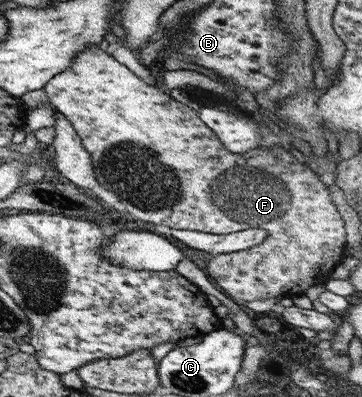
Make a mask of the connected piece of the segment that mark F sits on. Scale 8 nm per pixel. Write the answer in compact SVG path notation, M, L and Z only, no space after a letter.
M87 46L85 50L79 50L75 58L71 58L71 64L61 70L61 73L49 78L49 81L42 87L47 95L47 100L57 109L65 119L69 121L75 133L79 136L82 146L89 153L91 164L95 172L95 181L98 182L99 188L112 192L122 203L127 206L127 213L131 213L139 223L163 225L170 229L183 229L207 234L229 234L247 229L263 229L266 237L262 243L254 247L232 252L219 254L213 257L206 264L207 275L213 279L215 286L219 287L223 294L229 299L237 302L241 307L247 301L261 301L261 299L291 298L304 294L309 287L316 284L324 285L330 278L330 272L343 259L344 239L344 222L341 219L336 207L331 201L329 191L318 177L299 156L292 152L283 151L283 149L259 149L257 147L244 151L243 153L229 153L221 145L213 131L197 117L197 111L189 108L171 99L167 94L153 86L147 85L139 77L135 76L127 67L118 63L111 53L103 52L99 46Z

